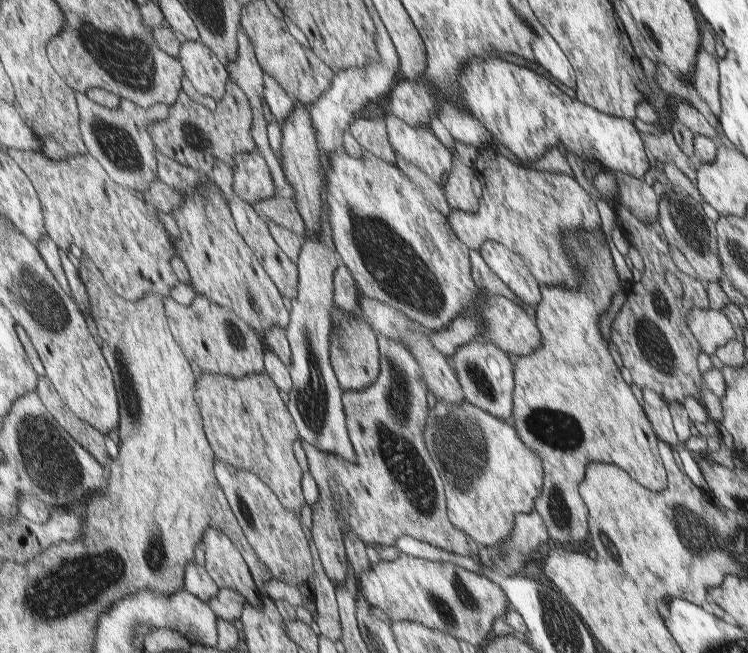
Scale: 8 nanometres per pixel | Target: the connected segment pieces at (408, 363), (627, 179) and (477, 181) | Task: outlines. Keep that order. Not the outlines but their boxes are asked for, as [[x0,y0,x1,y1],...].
[[302,334,480,588],[614,173,659,222],[442,156,482,213]]

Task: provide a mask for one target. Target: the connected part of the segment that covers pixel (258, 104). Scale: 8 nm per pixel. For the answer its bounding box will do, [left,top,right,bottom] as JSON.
[230,27,288,194]

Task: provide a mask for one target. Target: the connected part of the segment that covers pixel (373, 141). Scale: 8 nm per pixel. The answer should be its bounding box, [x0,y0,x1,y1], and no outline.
[349,118,396,163]

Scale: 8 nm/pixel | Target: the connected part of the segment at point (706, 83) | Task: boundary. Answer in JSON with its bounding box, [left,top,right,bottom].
[692,49,722,118]

